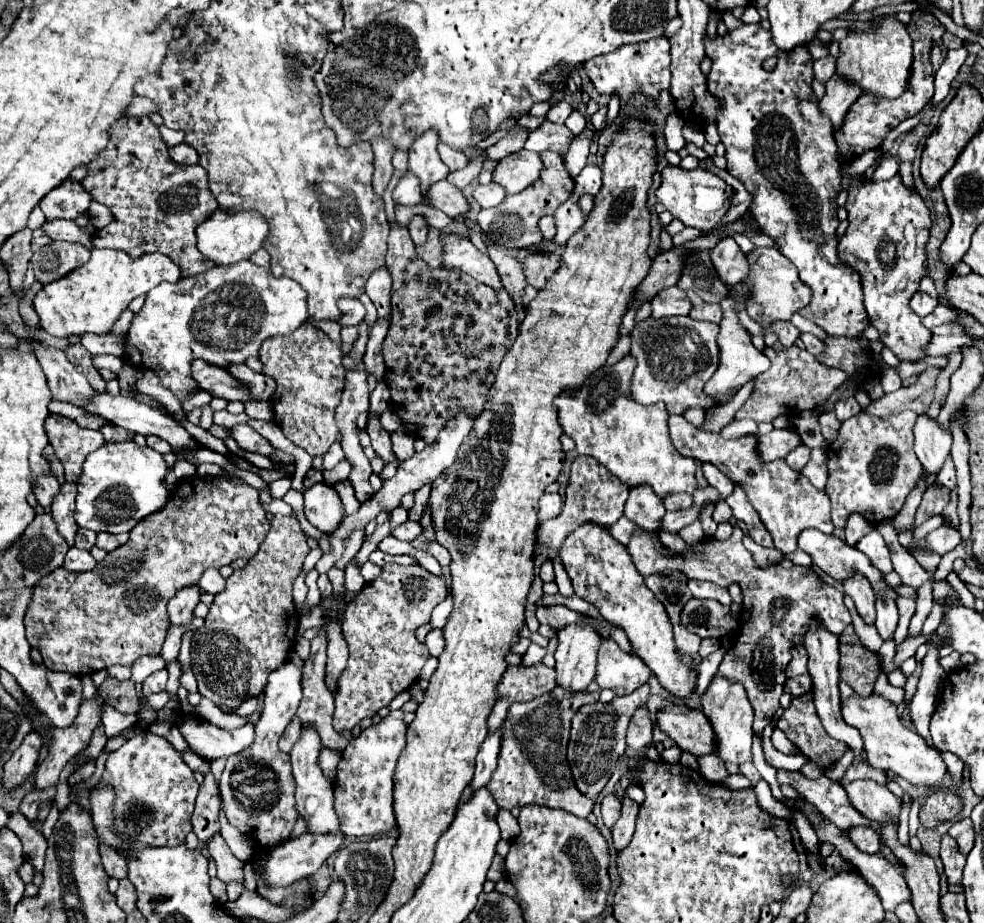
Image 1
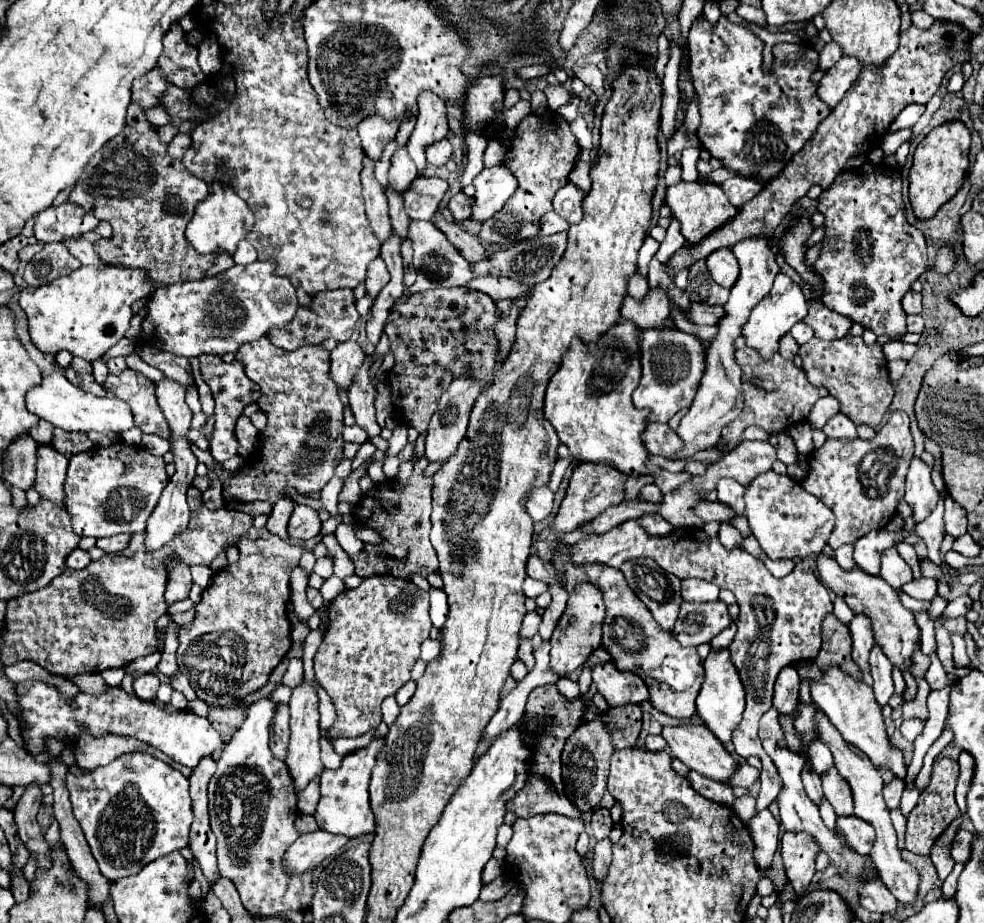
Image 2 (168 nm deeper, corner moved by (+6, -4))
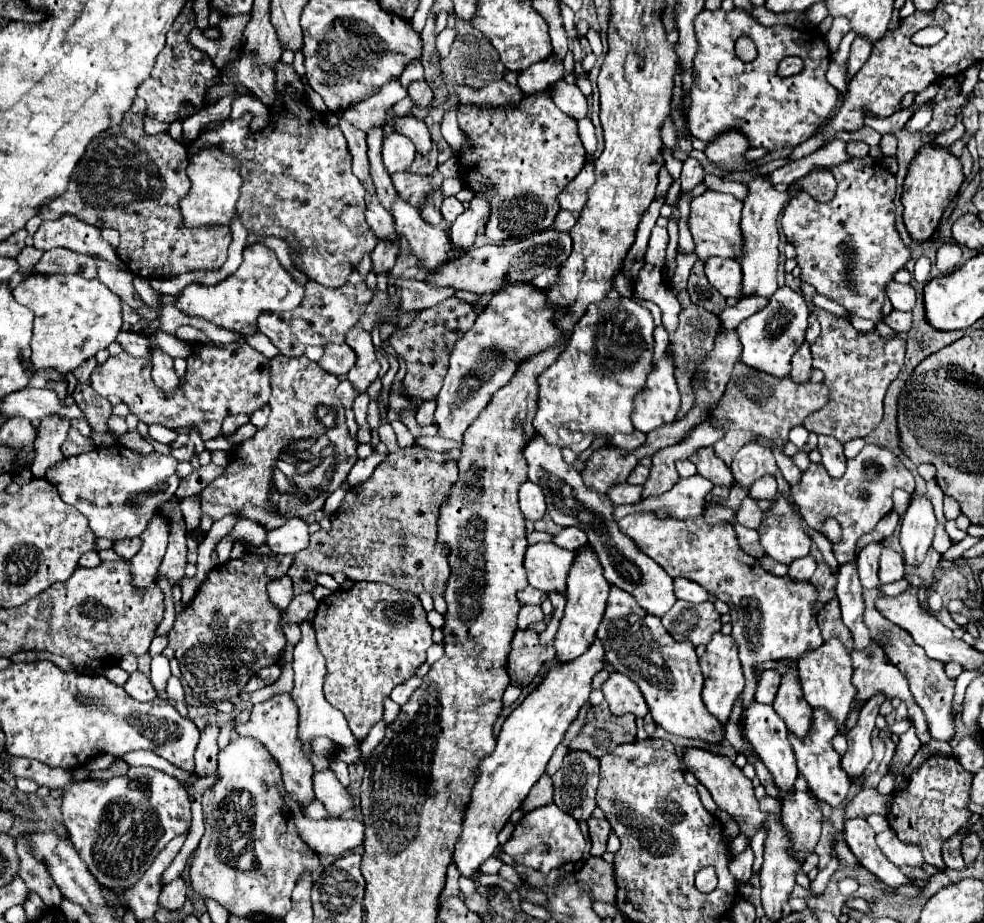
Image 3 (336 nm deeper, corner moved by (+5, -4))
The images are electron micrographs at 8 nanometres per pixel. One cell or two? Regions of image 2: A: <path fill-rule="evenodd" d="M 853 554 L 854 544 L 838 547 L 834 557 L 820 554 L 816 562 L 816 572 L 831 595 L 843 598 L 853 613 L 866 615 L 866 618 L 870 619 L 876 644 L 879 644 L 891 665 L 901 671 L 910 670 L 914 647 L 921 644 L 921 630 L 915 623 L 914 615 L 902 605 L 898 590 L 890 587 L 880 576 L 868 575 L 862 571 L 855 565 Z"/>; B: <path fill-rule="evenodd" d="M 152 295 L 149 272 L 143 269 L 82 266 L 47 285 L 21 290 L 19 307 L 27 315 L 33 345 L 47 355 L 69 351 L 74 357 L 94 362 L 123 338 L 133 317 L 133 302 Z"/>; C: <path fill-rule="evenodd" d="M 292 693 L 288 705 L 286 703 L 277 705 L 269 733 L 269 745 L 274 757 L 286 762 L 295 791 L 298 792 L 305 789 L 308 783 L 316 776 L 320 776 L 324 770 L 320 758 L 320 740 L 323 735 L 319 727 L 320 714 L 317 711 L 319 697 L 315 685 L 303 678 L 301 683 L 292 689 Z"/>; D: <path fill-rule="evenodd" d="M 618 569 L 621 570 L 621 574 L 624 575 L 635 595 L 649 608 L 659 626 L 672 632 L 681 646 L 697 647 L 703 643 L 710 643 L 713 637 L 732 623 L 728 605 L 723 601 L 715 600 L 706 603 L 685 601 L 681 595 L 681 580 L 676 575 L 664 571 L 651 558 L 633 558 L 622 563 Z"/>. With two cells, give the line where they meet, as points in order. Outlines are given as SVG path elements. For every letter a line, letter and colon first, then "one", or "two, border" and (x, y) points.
A: two, border (834, 557), (844, 570), (850, 570), (855, 566)
B: one
C: two, border (288, 705), (289, 740), (285, 755), (286, 761)
D: two, border (683, 599), (680, 602), (672, 631)

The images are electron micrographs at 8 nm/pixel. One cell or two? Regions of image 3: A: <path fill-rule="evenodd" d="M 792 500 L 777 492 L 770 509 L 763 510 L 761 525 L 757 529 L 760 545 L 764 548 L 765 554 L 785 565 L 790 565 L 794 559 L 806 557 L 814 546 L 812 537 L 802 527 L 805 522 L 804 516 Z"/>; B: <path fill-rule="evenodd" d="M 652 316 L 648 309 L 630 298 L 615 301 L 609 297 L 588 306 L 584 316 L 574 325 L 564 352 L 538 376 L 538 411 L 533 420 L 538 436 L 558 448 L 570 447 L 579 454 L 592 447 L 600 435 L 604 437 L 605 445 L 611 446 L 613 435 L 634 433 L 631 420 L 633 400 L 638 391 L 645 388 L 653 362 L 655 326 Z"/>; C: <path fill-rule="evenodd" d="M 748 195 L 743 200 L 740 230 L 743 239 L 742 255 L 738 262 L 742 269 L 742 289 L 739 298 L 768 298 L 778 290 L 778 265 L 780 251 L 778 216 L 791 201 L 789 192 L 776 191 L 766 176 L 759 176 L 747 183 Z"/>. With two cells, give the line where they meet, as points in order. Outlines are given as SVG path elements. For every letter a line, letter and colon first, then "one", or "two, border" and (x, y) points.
A: one
B: one
C: one

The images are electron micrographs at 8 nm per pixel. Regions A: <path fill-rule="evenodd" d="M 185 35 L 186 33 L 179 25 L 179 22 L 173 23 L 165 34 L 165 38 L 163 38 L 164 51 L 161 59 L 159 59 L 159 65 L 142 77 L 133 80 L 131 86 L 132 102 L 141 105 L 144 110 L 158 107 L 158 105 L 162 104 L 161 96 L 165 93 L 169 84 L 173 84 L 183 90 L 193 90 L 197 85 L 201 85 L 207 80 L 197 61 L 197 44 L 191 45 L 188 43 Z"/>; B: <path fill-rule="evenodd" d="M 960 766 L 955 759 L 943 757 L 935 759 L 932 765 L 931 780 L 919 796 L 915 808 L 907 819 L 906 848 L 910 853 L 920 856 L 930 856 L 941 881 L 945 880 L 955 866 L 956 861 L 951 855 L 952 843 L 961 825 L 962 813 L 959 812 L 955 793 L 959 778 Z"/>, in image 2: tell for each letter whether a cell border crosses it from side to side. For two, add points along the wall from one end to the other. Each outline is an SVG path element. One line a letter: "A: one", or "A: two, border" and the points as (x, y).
A: one
B: two, border (960, 819), (954, 819), (944, 829), (931, 847), (930, 855)

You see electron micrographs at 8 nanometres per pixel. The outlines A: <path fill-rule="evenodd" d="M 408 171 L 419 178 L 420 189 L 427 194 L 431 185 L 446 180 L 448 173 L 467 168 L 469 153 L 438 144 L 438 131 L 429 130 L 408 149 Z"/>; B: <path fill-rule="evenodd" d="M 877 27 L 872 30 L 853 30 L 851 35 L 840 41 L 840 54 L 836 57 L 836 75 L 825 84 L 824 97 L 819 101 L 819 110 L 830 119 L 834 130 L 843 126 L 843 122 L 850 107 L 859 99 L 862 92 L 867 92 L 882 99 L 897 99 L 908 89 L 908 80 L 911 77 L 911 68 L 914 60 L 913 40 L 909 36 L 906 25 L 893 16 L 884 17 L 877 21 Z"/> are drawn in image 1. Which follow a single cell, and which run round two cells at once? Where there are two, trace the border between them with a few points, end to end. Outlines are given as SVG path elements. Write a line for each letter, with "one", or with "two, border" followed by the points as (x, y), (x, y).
A: two, border (438, 144), (436, 147), (438, 155), (450, 171)
B: two, border (836, 75), (848, 83), (856, 84), (862, 91)

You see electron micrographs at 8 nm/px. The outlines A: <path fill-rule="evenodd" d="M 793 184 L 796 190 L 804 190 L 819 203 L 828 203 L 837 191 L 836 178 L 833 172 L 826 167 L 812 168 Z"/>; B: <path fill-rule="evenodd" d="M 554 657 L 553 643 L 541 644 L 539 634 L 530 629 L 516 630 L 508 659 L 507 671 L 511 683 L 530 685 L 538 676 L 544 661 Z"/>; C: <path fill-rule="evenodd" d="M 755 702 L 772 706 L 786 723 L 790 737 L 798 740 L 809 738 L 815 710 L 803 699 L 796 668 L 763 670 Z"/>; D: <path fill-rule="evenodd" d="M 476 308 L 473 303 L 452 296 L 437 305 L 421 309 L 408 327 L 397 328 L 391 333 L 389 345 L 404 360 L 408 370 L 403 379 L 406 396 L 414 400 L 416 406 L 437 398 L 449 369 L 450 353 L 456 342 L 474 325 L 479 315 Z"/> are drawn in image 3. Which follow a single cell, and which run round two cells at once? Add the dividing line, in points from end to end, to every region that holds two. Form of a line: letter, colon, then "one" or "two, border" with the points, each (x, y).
A: one
B: one
C: two, border (783, 671), (777, 688), (772, 705)
D: one

